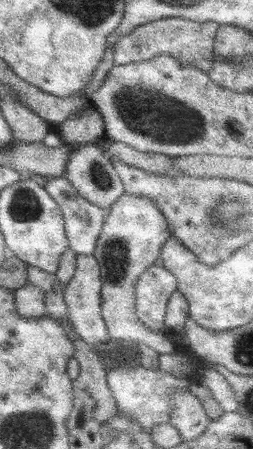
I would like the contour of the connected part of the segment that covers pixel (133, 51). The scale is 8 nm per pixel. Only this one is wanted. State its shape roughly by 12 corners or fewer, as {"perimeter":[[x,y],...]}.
{"perimeter":[[179,16],[122,35],[120,65],[169,54],[209,74],[219,24]]}

